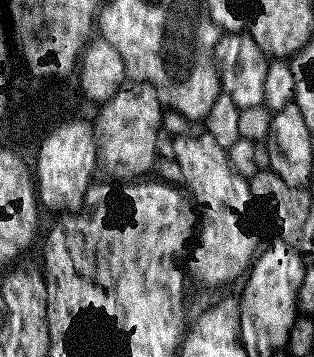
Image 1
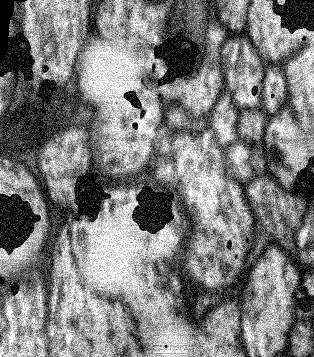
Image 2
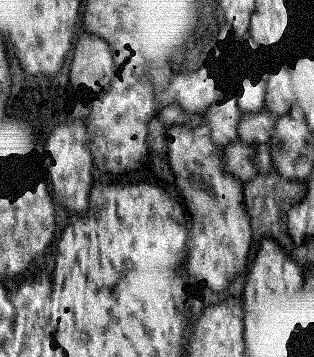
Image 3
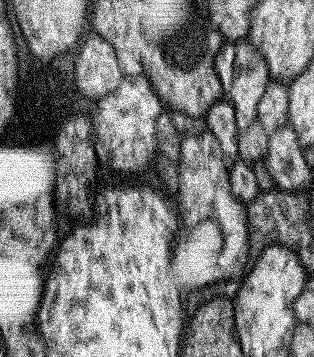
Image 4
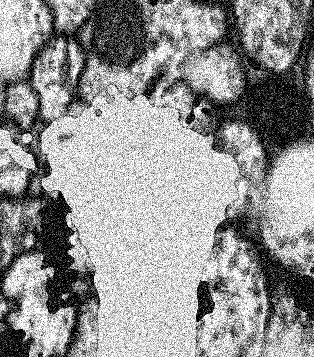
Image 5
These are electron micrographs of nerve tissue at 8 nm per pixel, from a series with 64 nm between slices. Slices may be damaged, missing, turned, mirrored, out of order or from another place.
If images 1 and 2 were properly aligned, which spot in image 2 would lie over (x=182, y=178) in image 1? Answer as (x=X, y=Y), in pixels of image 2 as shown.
(x=174, y=179)

